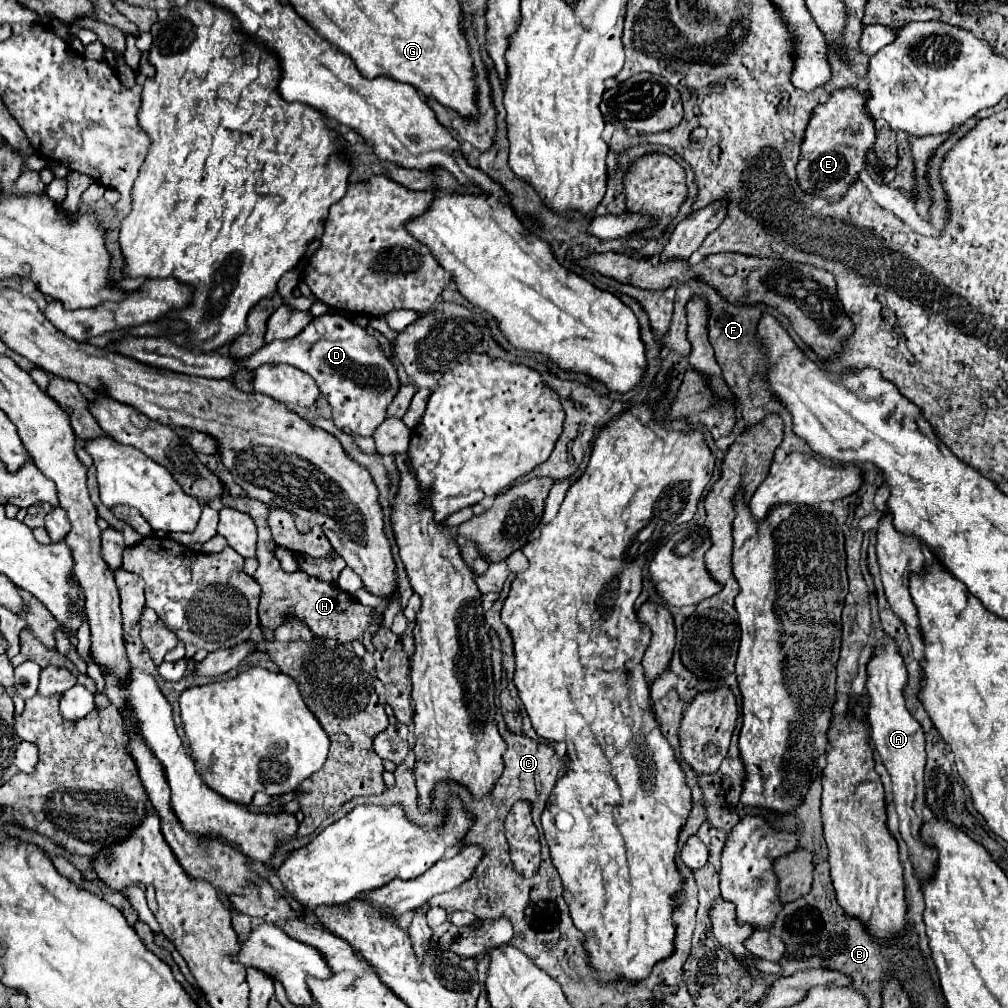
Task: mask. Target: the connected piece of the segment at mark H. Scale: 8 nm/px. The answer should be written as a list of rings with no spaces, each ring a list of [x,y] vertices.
[[[221,496],[221,502],[225,506],[235,508],[235,510],[247,512],[257,524],[257,532],[259,532],[259,542],[257,542],[259,568],[257,568],[253,578],[261,586],[259,620],[261,620],[263,628],[275,630],[283,622],[283,614],[291,612],[287,616],[295,616],[295,618],[303,620],[311,628],[311,632],[315,636],[327,636],[327,638],[333,638],[333,640],[339,640],[339,642],[351,642],[355,638],[361,638],[363,630],[371,622],[379,622],[381,624],[381,614],[375,614],[375,610],[369,608],[369,606],[361,606],[355,598],[351,598],[339,586],[323,584],[321,580],[315,580],[313,576],[307,576],[307,573],[301,570],[293,573],[281,570],[281,566],[279,566],[279,562],[277,562],[275,554],[273,554],[275,542],[271,538],[271,530],[267,528],[267,512],[269,512],[269,508],[263,502],[259,502],[255,498],[231,498],[231,496]]]

